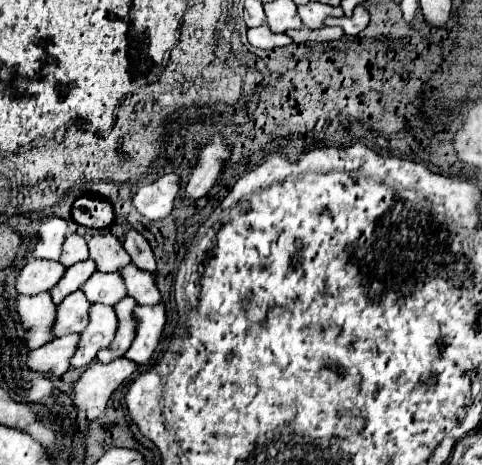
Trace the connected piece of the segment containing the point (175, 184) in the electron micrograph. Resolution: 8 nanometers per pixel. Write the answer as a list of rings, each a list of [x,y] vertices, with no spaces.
[[[174,172],[160,176],[156,182],[142,186],[134,194],[136,210],[148,220],[164,220],[172,214],[174,202],[180,198],[182,178]]]

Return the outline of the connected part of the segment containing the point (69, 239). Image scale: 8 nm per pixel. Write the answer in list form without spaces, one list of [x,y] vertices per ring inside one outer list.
[[[70,234],[66,236],[66,242],[64,242],[64,250],[62,250],[62,256],[60,256],[60,262],[64,266],[72,266],[80,260],[88,260],[90,258],[90,252],[88,252],[88,242],[84,236],[80,234]]]

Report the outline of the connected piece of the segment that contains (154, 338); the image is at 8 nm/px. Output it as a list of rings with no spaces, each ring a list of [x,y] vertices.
[[[162,304],[138,306],[136,316],[140,318],[136,340],[132,342],[130,350],[124,356],[138,364],[148,364],[150,356],[154,354],[156,346],[160,344],[160,338],[162,338],[164,326],[166,326],[166,308]]]

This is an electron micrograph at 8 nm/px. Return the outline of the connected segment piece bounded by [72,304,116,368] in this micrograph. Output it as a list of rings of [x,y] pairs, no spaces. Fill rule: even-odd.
[[[94,304],[90,310],[90,324],[82,332],[76,354],[72,356],[72,366],[82,368],[96,360],[100,348],[106,348],[116,336],[116,310],[114,306]]]

